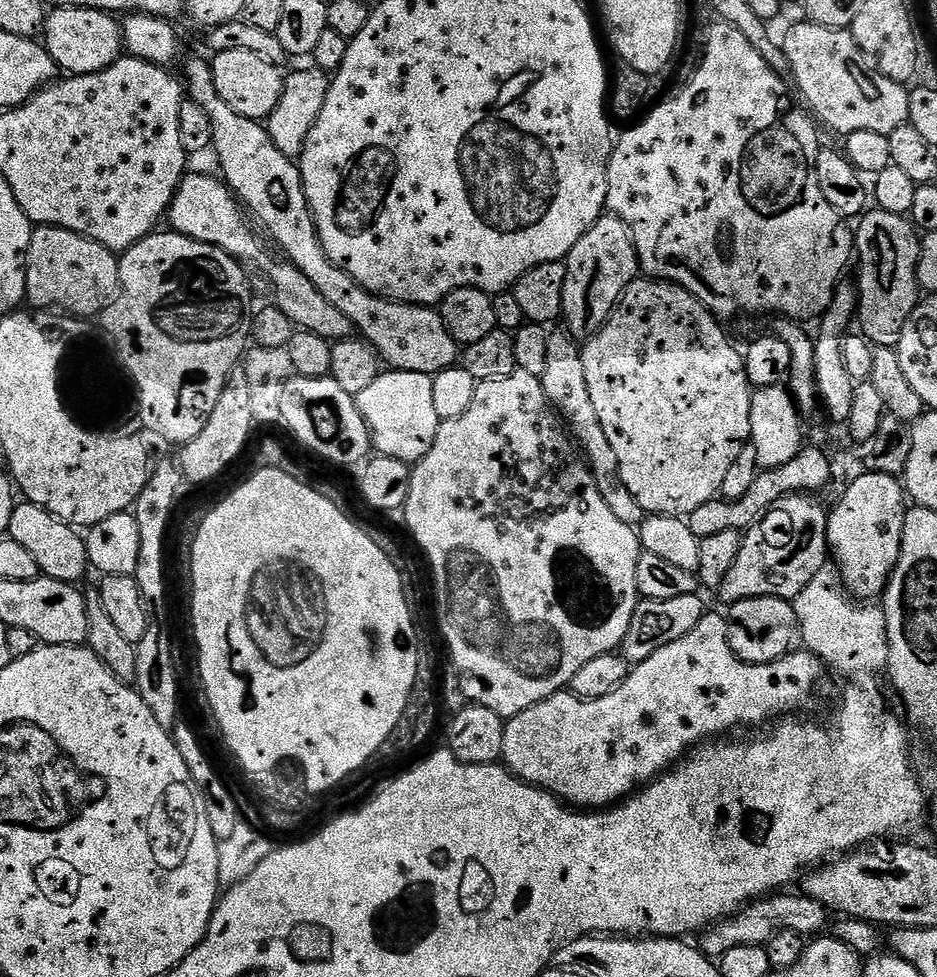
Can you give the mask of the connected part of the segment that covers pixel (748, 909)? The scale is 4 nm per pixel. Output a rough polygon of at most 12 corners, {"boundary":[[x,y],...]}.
{"boundary":[[803,894],[753,900],[702,936],[704,955],[816,938],[830,913]]}

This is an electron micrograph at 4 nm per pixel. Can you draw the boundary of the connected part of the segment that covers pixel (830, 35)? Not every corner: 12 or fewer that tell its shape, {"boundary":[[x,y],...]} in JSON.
{"boundary":[[793,24],[782,39],[821,125],[889,136],[909,89],[851,31]]}

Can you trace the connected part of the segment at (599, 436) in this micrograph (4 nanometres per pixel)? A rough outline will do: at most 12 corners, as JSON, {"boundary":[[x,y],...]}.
{"boundary":[[553,331],[540,384],[618,522],[646,513],[598,422],[581,345]]}

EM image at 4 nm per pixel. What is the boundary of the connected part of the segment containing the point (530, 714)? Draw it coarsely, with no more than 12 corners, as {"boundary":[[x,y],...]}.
{"boundary":[[727,619],[504,726],[520,780],[580,810],[731,728],[799,713],[825,665],[748,664]]}

